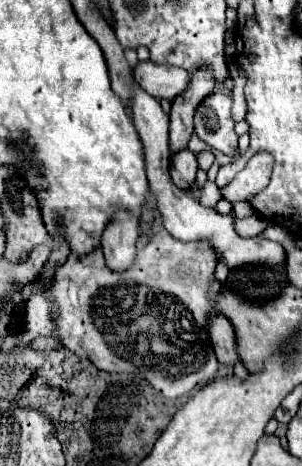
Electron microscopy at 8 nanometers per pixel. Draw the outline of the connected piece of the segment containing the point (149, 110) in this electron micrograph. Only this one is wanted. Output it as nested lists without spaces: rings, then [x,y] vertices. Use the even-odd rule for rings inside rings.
[[[137,81],[131,83],[131,119],[145,147],[145,169],[151,185],[151,193],[157,201],[157,209],[163,219],[163,227],[179,241],[203,241],[209,243],[217,255],[219,263],[225,263],[229,269],[247,265],[247,263],[263,263],[275,271],[285,271],[285,251],[279,243],[269,241],[261,235],[241,237],[235,231],[233,215],[221,215],[215,207],[203,207],[197,199],[189,197],[185,191],[177,189],[169,177],[169,115],[163,113],[159,101],[143,91]]]

